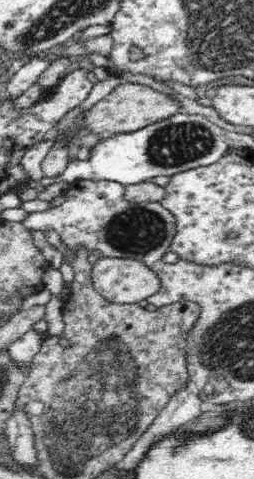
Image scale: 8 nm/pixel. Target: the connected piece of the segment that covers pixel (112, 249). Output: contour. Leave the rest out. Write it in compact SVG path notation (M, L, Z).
M117 181L75 182L65 201L43 212L27 213L20 223L33 232L58 234L65 251L77 255L80 251L101 252L106 258L133 258L149 267L161 262L175 234L175 217L158 202L133 204L123 198L124 186Z

